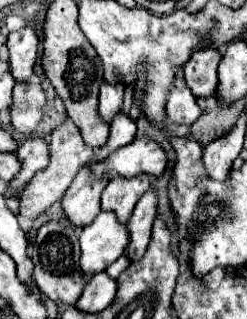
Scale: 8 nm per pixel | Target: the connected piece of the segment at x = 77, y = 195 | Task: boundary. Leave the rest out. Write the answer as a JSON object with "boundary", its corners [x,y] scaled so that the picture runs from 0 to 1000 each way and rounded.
{"boundary":[[[356,517],[324,530],[324,542],[308,549],[308,561],[251,618],[259,674],[300,712],[348,712],[397,680],[405,605],[429,586],[429,574],[437,567],[372,555]]]}

